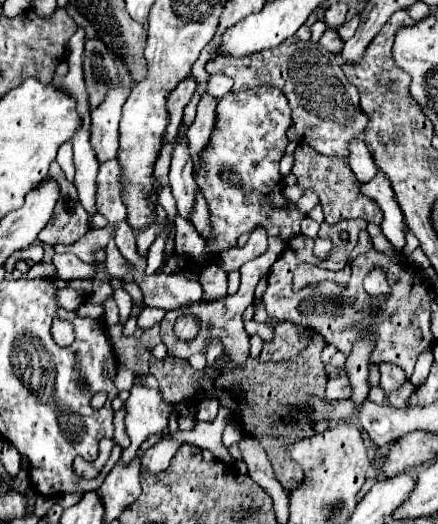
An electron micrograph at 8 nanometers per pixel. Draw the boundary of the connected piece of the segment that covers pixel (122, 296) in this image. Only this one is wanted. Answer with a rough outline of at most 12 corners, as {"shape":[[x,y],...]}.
{"shape":[[112,287],[124,326],[131,313],[132,299],[123,289]]}

